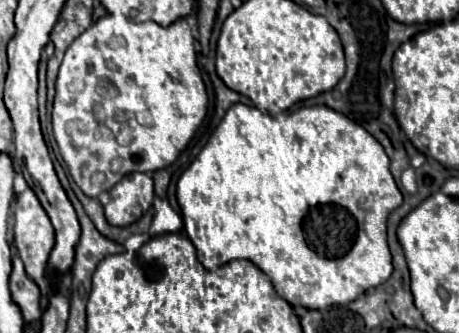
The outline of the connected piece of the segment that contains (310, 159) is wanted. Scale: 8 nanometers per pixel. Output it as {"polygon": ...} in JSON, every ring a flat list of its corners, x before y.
{"polygon":[[243,103,231,105,227,109,223,121,217,125,213,135,209,137,207,145,201,149,201,153,195,157,195,161,179,177,177,201,181,207,187,237,195,245,197,259,203,263,205,269,213,269,213,267,223,265,233,259,249,259,259,269,263,269,263,273,271,279,279,297,283,297,291,305,301,305,307,309,325,309,329,305,347,305,347,303,355,301,359,295,363,295,367,289,385,283,393,273,391,253,387,247,387,217,393,209,397,209,403,203,403,195,389,171,389,157,385,155,379,141,373,135,369,135,361,125,353,123,343,113,337,113,325,105,301,107,289,115,281,115,281,117,273,117,269,113,259,111,257,107,249,107]]}

